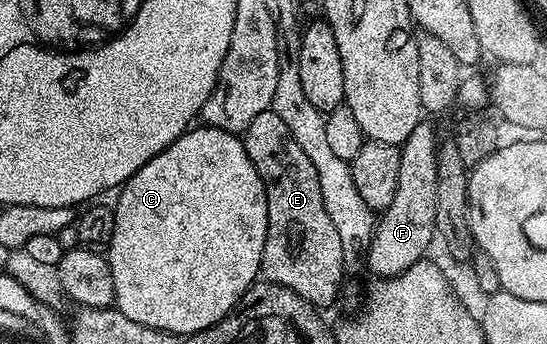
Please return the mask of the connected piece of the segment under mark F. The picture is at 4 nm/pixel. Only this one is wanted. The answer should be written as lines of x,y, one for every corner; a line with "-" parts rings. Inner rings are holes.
423,122
408,134
400,146
400,182
396,182
396,198
377,217
374,237
365,253
366,264
378,278
399,276
417,260
423,259
428,244
436,233
436,162
440,147
434,128

